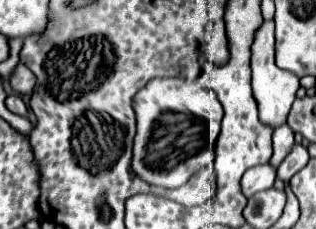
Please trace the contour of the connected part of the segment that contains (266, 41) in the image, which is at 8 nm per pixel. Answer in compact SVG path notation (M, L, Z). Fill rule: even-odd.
M274 19L262 21L262 25L256 29L254 43L252 43L252 61L250 61L250 67L252 67L254 99L256 99L258 109L260 109L260 121L264 125L276 129L276 127L284 125L286 119L288 119L288 113L290 113L292 103L296 99L296 91L300 87L300 79L294 73L290 73L286 69L280 69L274 63Z

